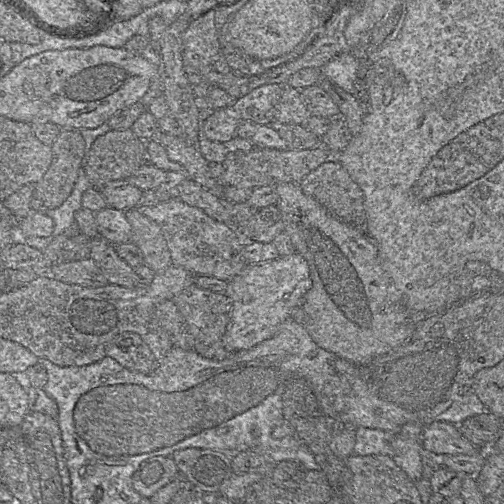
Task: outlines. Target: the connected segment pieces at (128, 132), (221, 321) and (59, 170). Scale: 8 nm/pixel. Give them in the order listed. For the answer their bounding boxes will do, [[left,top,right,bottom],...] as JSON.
[[85,129,147,186],[171,285,231,361],[37,129,85,209]]

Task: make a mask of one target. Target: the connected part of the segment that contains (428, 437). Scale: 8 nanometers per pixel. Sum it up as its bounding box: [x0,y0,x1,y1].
[423,421,481,455]

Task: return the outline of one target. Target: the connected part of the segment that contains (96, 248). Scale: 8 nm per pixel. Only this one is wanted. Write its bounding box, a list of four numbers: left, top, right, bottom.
[90,237,135,288]

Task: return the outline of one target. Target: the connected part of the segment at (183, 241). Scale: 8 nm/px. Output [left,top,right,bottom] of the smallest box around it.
[137,198,247,282]

